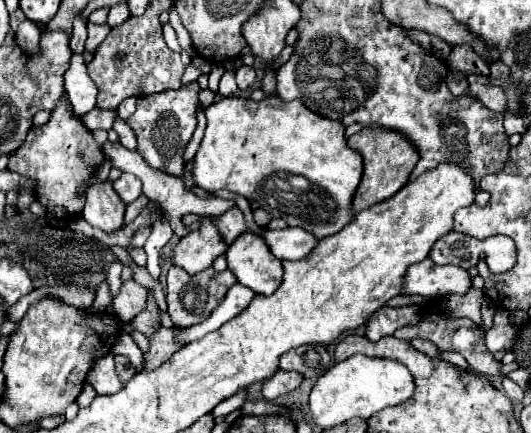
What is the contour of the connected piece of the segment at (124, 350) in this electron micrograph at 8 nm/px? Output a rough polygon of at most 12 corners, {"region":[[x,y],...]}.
{"region":[[128,333],[118,335],[111,352],[129,357],[137,373],[144,370],[143,353]]}

